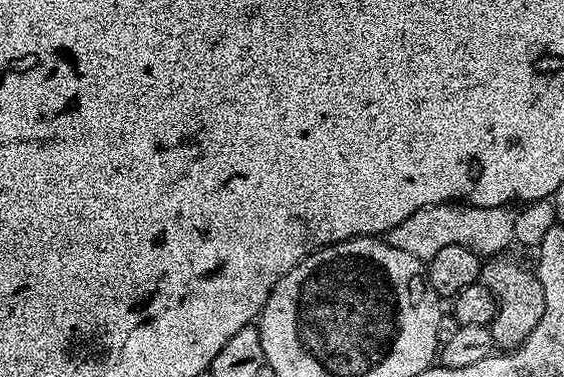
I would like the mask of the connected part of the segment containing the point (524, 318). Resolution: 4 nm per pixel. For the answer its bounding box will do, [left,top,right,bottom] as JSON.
[479,253,546,353]

